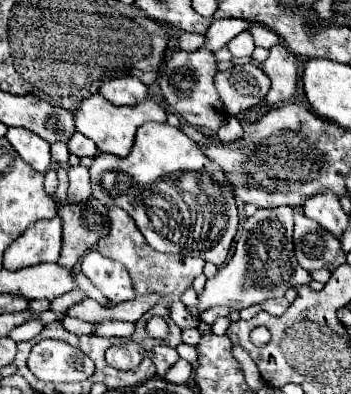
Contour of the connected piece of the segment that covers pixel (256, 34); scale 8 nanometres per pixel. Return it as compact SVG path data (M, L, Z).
M259 23L251 25L251 35L253 35L255 43L259 47L265 47L265 49L271 49L271 47L275 47L275 45L281 43L281 39L279 39L279 35L275 31L271 31L271 29L267 29L267 27L259 25Z

